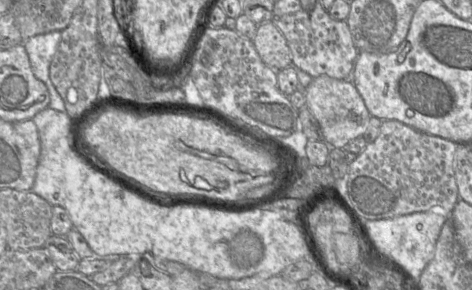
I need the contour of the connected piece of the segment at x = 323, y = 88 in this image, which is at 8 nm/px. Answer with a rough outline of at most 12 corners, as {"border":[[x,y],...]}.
{"border":[[314,77],[306,106],[324,142],[343,148],[371,114],[351,79]]}

